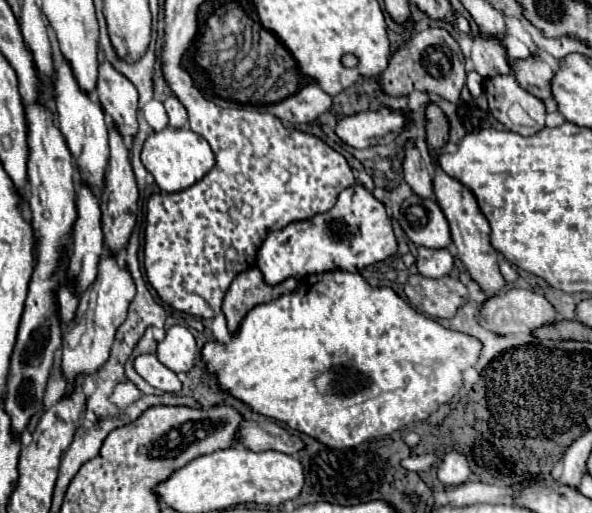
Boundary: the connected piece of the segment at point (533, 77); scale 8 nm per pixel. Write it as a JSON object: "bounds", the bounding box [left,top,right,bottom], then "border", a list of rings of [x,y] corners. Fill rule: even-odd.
{"bounds":[512,54,554,100],"border":[[[530,54],[526,60],[514,60],[512,72],[518,80],[518,84],[534,94],[540,100],[552,98],[550,92],[550,80],[554,76],[554,70],[542,60],[540,54]]]}

